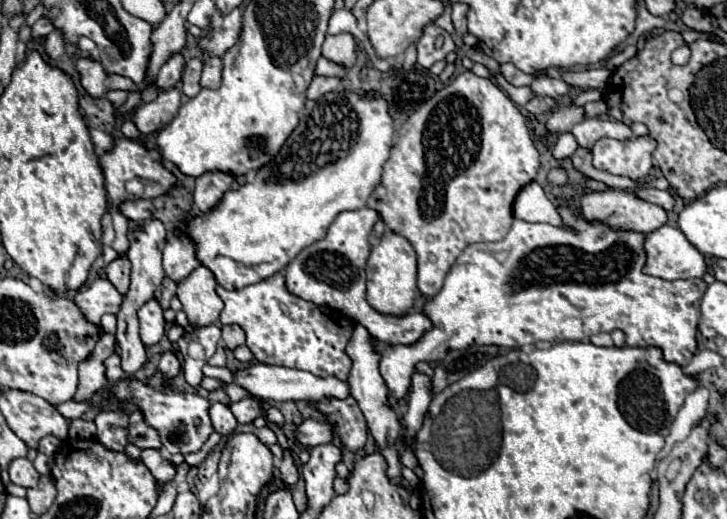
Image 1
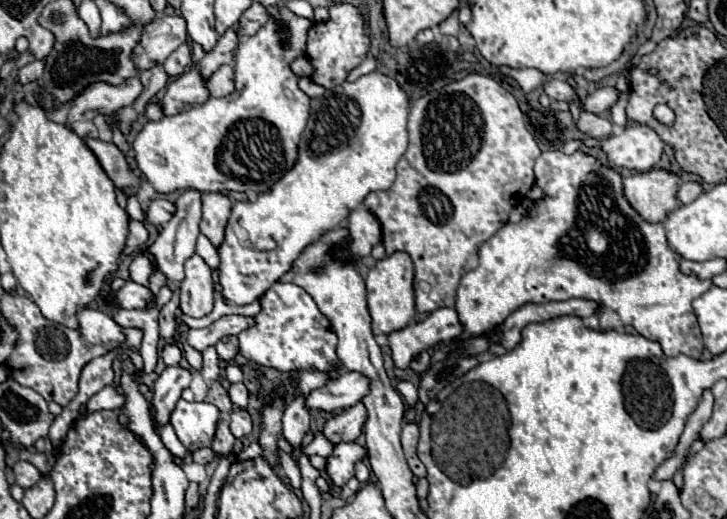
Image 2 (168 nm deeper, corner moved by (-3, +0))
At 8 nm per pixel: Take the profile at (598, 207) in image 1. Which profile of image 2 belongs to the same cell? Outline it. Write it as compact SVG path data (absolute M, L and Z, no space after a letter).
M664 168L636 172L624 178L624 186L628 202L646 222L662 222L662 218L680 204L676 198L680 176Z

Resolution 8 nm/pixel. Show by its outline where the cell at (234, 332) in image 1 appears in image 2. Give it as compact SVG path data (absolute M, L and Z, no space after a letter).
M226 336L226 338L222 338L222 340L216 344L216 352L218 352L218 358L224 360L224 362L234 360L234 356L238 354L238 338L236 338L236 336Z

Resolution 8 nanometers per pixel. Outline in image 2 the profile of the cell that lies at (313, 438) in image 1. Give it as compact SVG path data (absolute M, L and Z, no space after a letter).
M358 402L358 404L350 406L348 410L344 410L342 414L330 418L324 424L324 436L332 444L352 442L362 434L364 422L366 422L366 406L362 402Z

